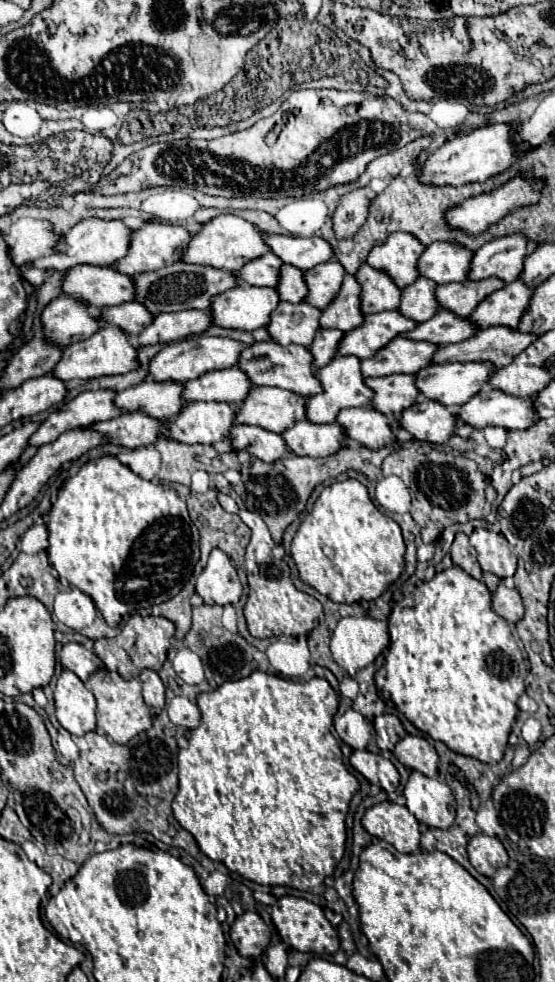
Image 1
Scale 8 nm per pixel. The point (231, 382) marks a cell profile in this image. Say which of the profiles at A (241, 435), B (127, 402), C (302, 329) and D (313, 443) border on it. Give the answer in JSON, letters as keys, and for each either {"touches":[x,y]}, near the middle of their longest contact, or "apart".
{"A":"apart","B":{"touches":[181,392]},"C":"apart","D":"apart"}

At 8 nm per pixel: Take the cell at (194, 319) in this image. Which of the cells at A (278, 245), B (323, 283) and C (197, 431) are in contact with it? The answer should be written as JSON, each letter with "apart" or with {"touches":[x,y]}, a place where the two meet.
{"A":"apart","B":"apart","C":"apart"}

